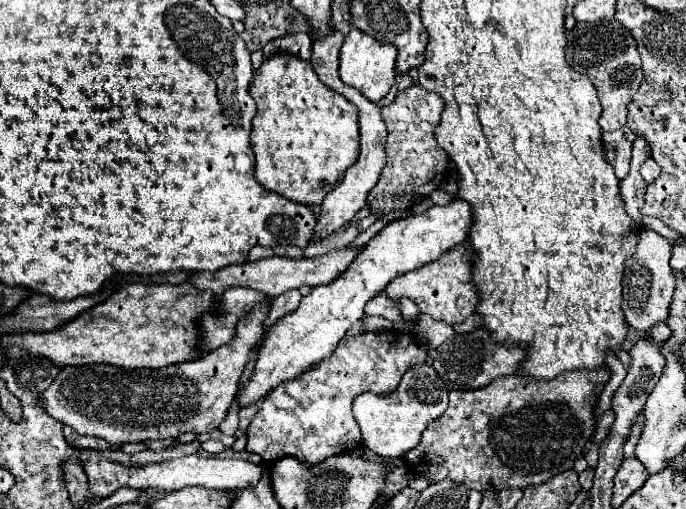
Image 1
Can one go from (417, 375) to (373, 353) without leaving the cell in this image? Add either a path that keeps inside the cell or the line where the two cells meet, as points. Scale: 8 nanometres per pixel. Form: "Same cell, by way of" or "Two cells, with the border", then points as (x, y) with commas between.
Two cells, with the border (353, 404), (356, 396), (366, 392), (388, 395), (390, 392), (396, 391), (402, 376), (412, 366), (425, 363)

